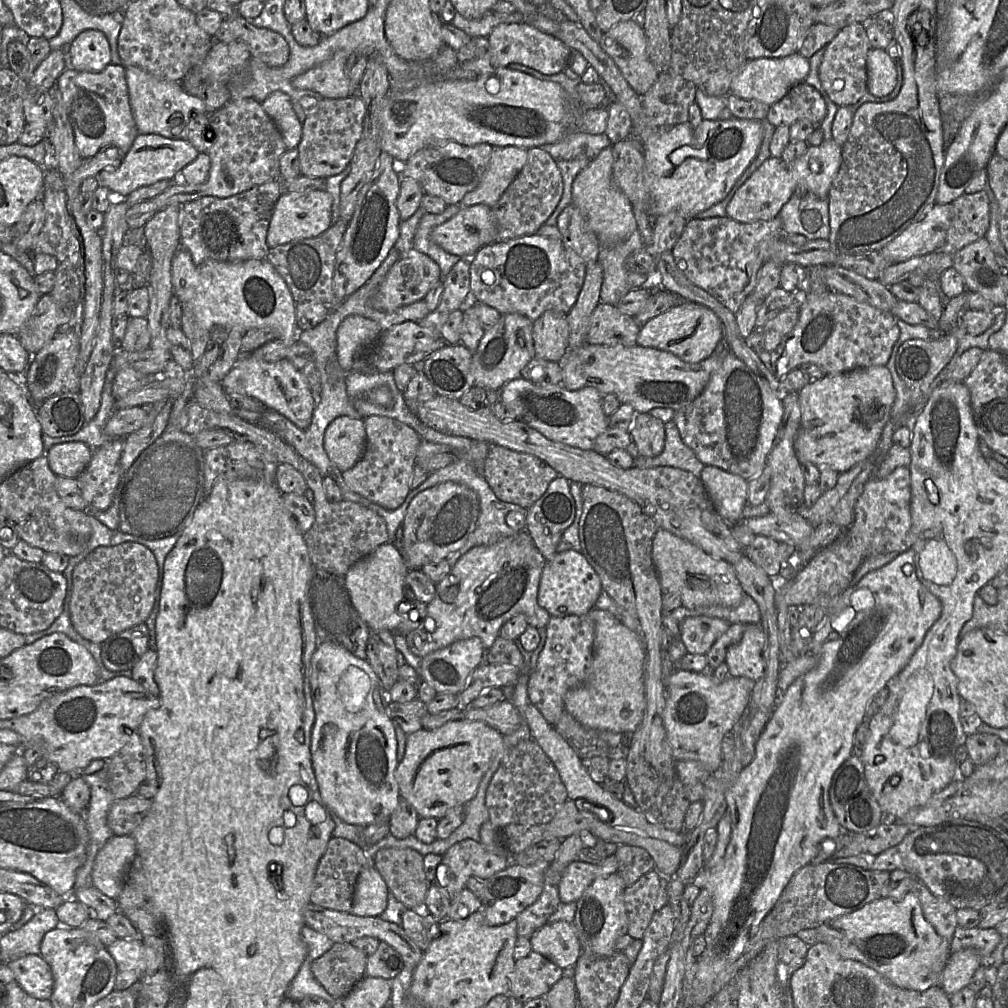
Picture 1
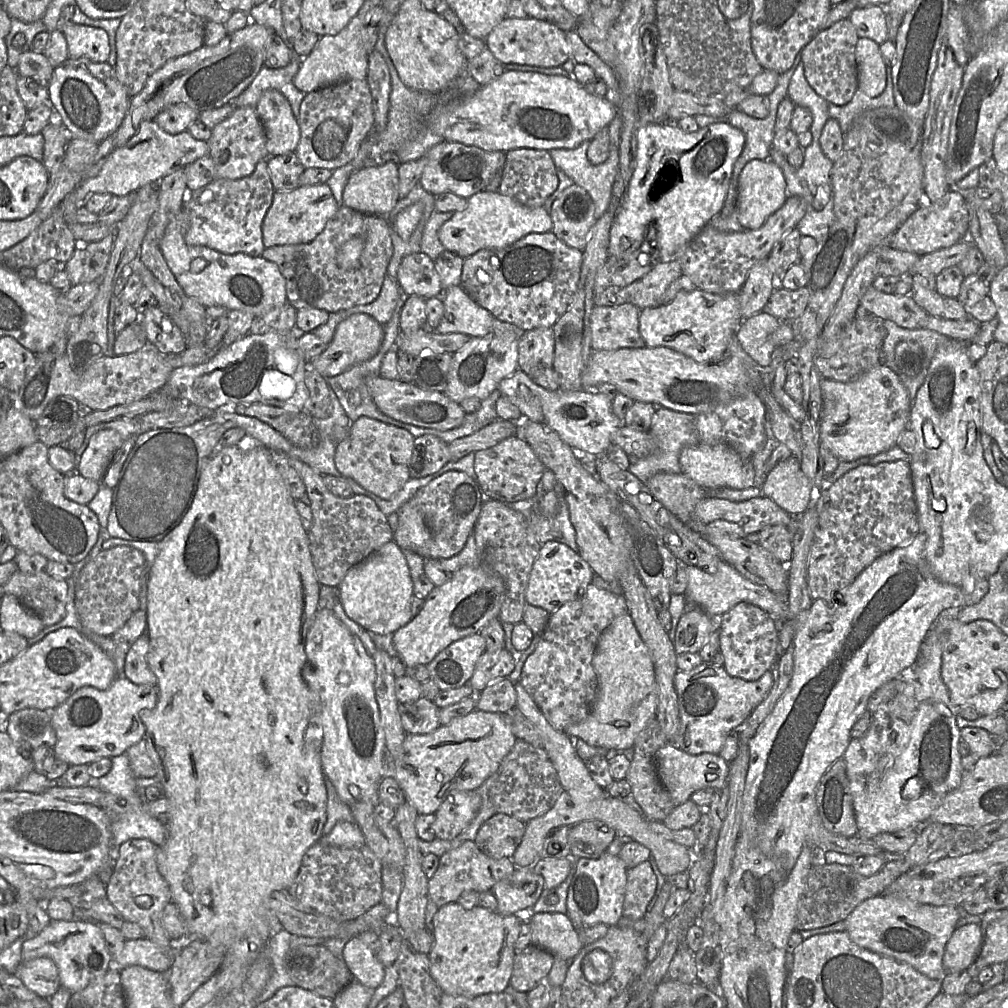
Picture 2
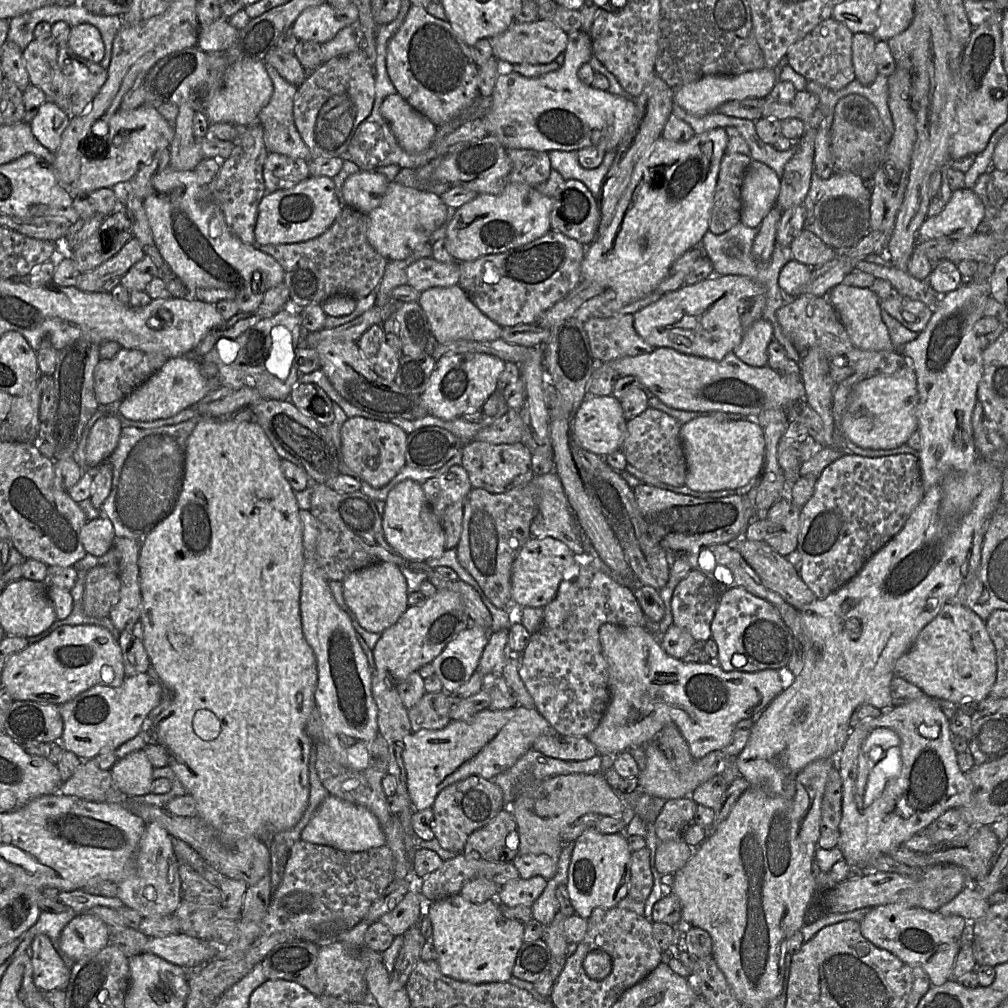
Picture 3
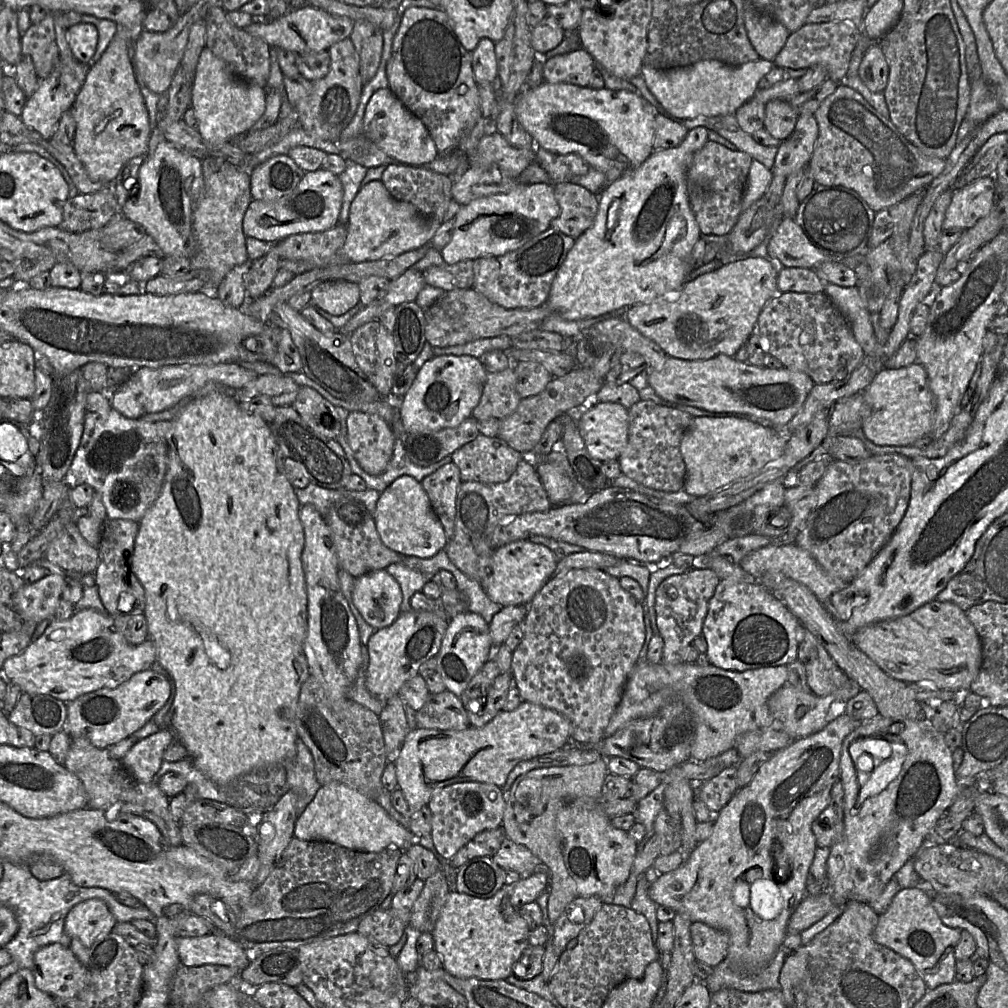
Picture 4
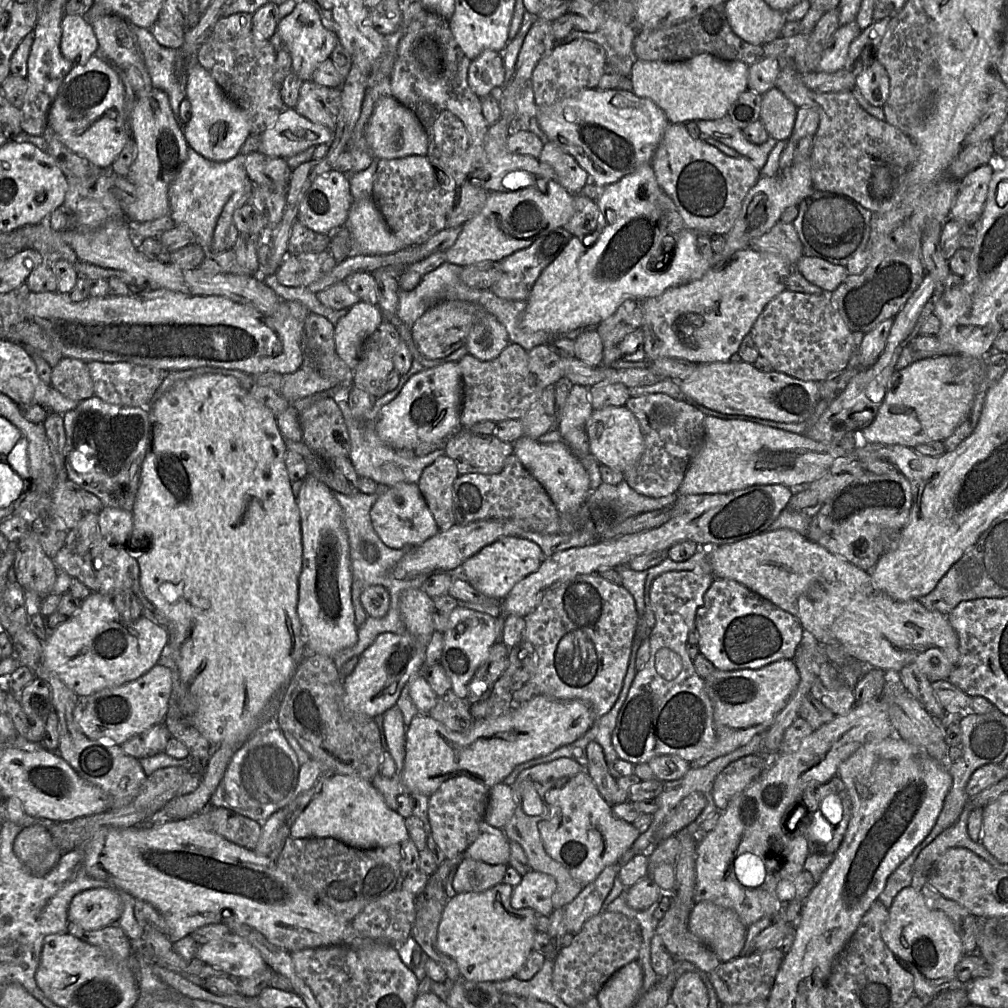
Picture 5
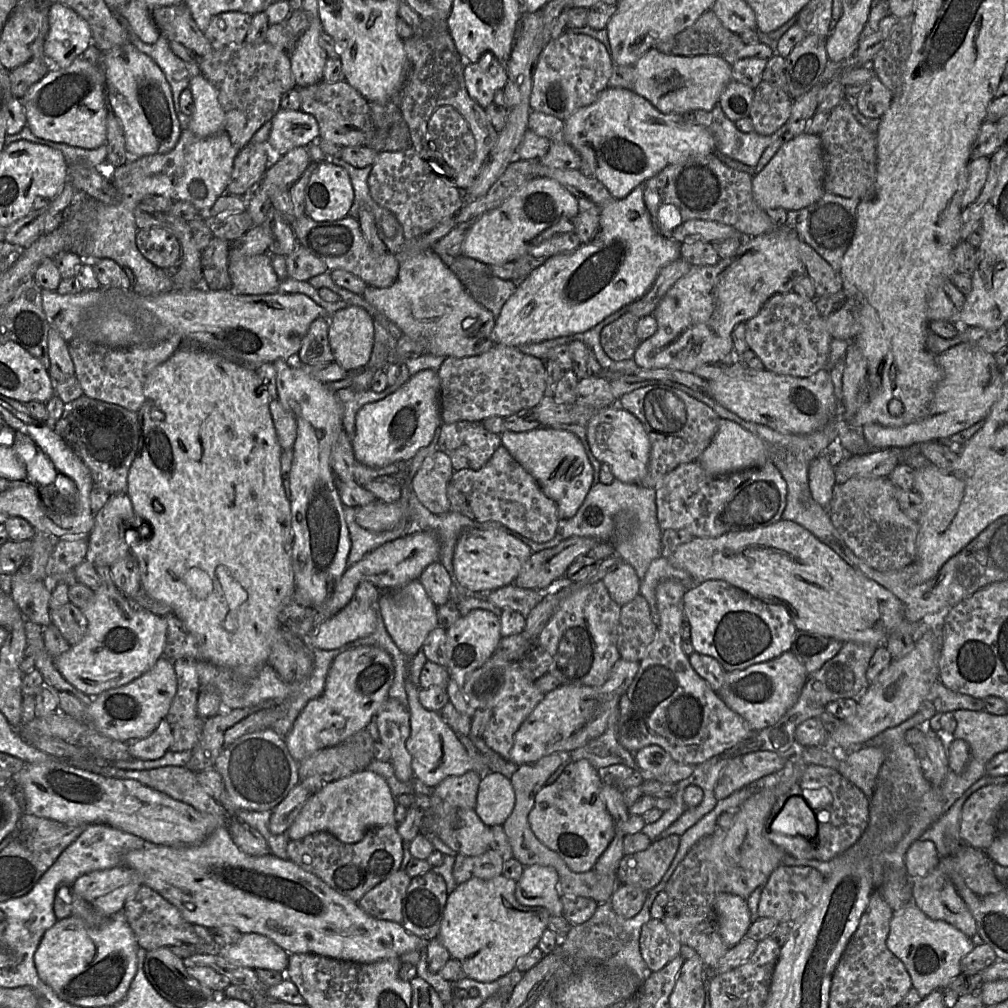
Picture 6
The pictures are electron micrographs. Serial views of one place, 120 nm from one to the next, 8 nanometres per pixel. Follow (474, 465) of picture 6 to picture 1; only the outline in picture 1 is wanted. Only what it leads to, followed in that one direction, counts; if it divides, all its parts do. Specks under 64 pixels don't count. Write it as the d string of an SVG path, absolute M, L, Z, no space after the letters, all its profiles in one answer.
M491 445L483 470L484 478L500 500L526 509L545 493L550 482L558 475L554 468L537 456L501 445Z

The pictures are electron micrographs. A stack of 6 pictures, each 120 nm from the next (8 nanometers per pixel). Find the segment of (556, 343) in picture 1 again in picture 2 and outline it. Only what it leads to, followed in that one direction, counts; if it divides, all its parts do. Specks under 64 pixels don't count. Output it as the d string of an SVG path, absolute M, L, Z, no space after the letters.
M552 327L529 330L519 341L518 368L532 379L532 369L535 367L553 367L554 351Z

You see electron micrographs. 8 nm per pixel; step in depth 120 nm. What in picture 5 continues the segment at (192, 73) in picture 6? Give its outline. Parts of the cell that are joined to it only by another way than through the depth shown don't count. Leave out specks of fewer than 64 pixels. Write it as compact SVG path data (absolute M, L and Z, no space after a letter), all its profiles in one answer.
M127 23L139 41L152 87L168 95L174 116L182 125L179 109L186 97L187 75L183 76L177 69L178 51L159 44L151 29Z

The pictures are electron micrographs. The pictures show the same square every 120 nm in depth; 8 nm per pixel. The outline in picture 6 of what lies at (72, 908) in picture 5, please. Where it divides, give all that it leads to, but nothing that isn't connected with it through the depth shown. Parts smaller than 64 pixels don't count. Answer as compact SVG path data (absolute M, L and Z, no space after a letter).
M127 866L93 871L80 876L73 892L103 917L123 911L129 897L141 886L140 875Z

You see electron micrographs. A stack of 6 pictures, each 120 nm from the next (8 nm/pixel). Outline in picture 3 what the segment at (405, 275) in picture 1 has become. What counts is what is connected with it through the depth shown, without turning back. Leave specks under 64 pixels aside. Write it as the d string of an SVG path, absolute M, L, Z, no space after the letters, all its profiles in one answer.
M432 257L419 259L406 269L407 284L423 292L433 287L459 284L460 262L443 263Z

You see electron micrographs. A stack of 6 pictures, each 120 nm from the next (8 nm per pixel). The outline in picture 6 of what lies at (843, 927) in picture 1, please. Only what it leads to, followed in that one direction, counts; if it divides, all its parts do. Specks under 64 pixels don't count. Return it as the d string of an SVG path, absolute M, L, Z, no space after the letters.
M913 901L893 912L886 945L904 964L912 987L922 999L932 991L946 987L962 974L961 959L974 948L970 937L945 921L929 918Z

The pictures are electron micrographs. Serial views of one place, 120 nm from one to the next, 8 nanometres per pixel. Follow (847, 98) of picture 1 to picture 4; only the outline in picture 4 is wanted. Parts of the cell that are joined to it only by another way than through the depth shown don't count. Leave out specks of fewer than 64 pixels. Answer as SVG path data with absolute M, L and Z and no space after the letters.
M844 21L807 23L790 33L784 47L775 57L773 64L781 68L808 69L823 66L828 78L841 82L846 77L852 52L861 36L861 28Z

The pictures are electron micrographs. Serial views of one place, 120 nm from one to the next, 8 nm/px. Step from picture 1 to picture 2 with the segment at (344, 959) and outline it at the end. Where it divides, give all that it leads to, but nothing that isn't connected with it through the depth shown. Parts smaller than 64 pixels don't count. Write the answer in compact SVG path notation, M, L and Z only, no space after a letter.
M323 944L298 945L291 948L286 955L286 963L289 975L296 986L329 999L334 999L342 989L354 980L344 959L336 957Z

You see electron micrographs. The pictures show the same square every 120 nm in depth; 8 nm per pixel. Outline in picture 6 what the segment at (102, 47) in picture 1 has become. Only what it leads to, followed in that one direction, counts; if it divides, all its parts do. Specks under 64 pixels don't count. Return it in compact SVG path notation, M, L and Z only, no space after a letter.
M50 3L49 25L44 50L57 67L70 66L93 44L87 21L63 3Z

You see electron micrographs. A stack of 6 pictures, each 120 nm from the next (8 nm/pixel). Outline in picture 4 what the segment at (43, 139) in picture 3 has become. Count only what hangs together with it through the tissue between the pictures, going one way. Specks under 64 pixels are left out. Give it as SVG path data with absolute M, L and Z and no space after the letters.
M59 59L51 74L39 79L35 93L26 100L21 118L23 123L37 132L43 139L50 140L57 130L64 112L70 110L87 75L88 65L78 60Z

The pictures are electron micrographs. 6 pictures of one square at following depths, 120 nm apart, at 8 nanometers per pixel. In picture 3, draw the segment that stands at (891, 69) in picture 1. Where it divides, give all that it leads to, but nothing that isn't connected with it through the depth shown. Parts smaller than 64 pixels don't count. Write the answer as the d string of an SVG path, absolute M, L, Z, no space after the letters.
M860 32L852 38L852 63L855 78L863 85L872 84L878 76L874 60L876 39L872 34Z

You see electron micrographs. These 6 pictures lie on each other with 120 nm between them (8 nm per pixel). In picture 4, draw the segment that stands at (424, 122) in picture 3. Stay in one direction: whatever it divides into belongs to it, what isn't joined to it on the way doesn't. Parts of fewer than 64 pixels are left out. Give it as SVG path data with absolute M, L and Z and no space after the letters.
M390 88L377 90L370 99L363 120L363 134L399 163L422 166L438 156L436 144L428 129Z

